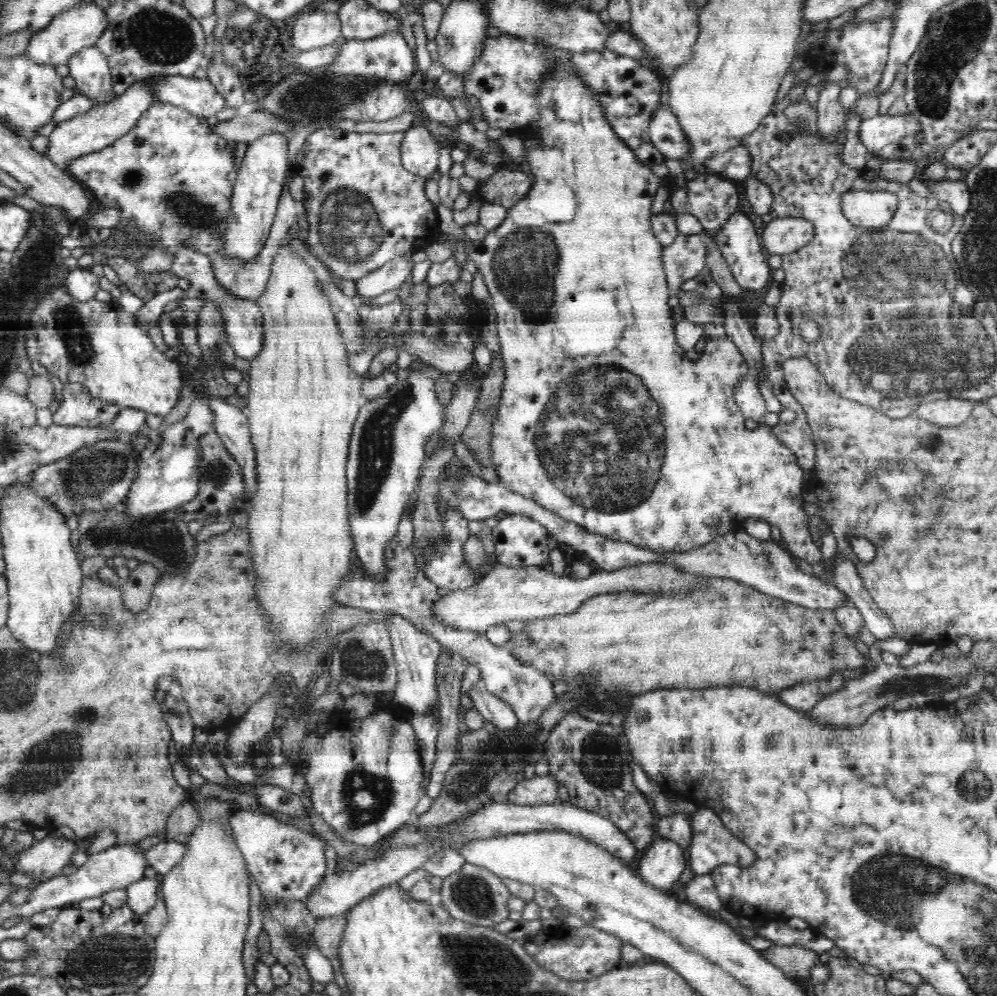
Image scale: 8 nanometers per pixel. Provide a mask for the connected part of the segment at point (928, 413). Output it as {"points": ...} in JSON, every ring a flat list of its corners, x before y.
{"points":[[936,399,918,406,914,415,937,426,952,428,968,420,975,404,964,399]]}

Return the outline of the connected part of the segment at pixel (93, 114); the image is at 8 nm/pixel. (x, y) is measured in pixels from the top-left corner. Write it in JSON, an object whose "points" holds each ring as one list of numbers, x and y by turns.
{"points":[[145,79,136,81,127,91,119,94,114,101,107,102,107,105,93,105,88,112,58,123,50,133,48,150,44,156,48,157,48,160,57,167,66,169,66,166,75,158,84,157,90,153,98,153,99,150,111,145,121,136,128,134,140,120,140,116,155,103,152,89,144,83]]}

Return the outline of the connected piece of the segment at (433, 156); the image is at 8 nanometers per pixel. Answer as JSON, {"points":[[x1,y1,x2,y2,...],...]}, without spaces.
{"points":[[414,124,408,130,403,131,400,154,404,168,412,174,420,175,422,178,429,178,438,170,438,156,441,146,434,139,434,134,422,124]]}

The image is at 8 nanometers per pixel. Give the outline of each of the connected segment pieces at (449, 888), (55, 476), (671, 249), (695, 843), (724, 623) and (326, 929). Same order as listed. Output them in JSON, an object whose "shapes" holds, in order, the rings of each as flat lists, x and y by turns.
{"shapes":[[[465,862,460,872,450,874,443,879,439,894,442,896,442,907,446,906,446,911,457,921,481,927,493,927,509,918,510,912,506,904,512,895,504,885,503,878,484,867]],[[106,439,94,446,84,446,60,461,40,466,33,473,32,492,44,497,44,501,52,504,56,512,66,518,85,510,121,508,127,501,131,482,139,475,140,463,140,456,136,456,136,451,132,451,126,439]],[[705,232,685,235,679,233,670,246,663,247,663,267,670,291,678,294,680,286,704,272,708,236]],[[698,807,691,813,692,838,688,848,690,852,689,864,694,872,694,877,698,875,709,875,709,872,721,865,752,866,756,860,756,854,748,848,741,839,736,838,728,830,722,819,709,808]],[[719,577,702,578,692,591,682,592,681,594,675,594,674,592,663,594,662,591,653,591,646,592,646,594,643,592,623,592,600,595,591,598,586,604,582,604,580,608,570,614,525,621,522,632,512,635,506,647,508,647,512,656,546,674,546,677,553,682,554,680,572,680,572,678,578,678,580,674,582,674,582,677,586,677,586,672,592,672,590,677,596,678,599,690,608,690,610,693,618,690,623,691,624,694,629,692,629,694,636,695,656,689,688,688,694,690,719,686,754,688,766,694,778,695,778,692,786,690,796,683,808,683,816,679,823,680,847,669,863,669,866,666,866,662,868,662,867,656,860,653,854,645,854,641,845,635,834,611,812,610,795,605,782,599,773,598,771,595,766,595,740,581]],[[347,913,336,918,317,920,314,930,315,945,324,957,333,959,338,956,346,919]]]}

